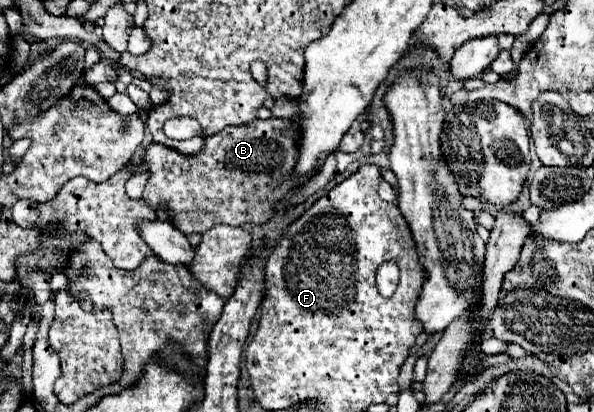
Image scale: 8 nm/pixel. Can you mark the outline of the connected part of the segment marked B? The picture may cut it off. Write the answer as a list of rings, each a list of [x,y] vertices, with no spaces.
[[[296,119],[256,121],[250,125],[230,125],[204,143],[204,151],[194,157],[152,143],[146,151],[150,179],[142,199],[154,209],[164,201],[170,221],[184,233],[206,233],[214,225],[254,227],[264,225],[274,215],[274,205],[294,187],[288,175],[296,167]]]

